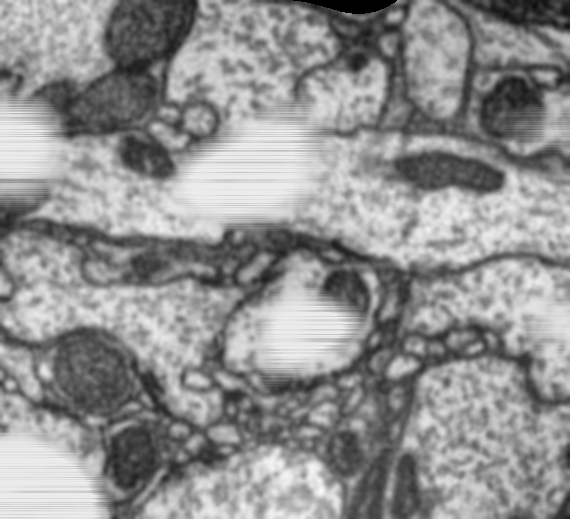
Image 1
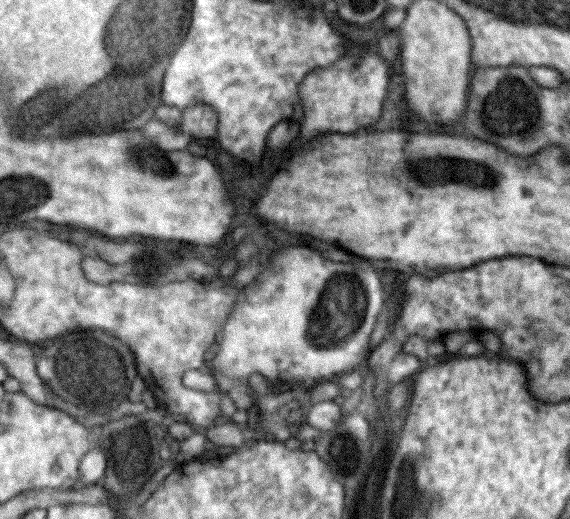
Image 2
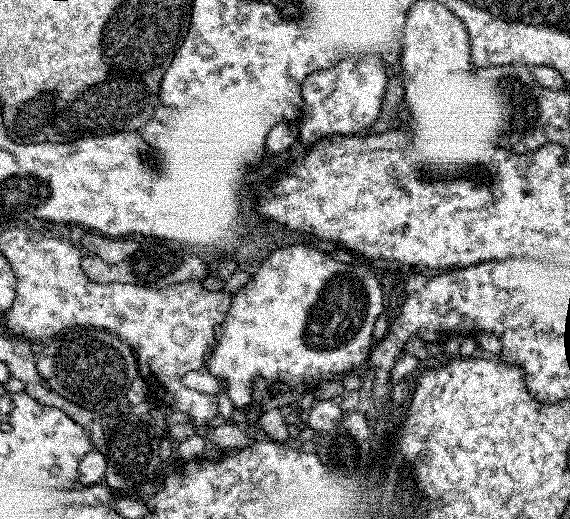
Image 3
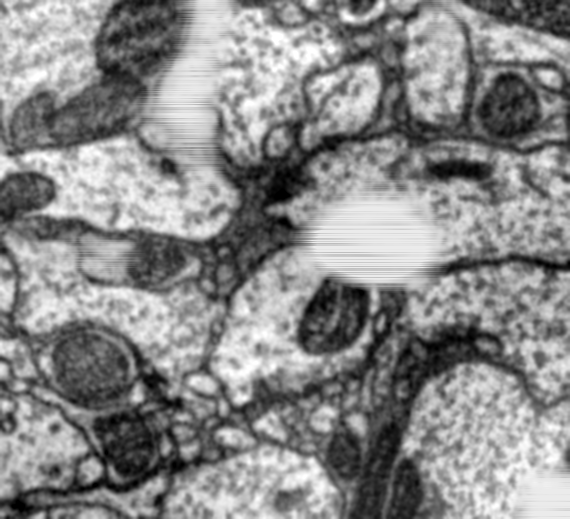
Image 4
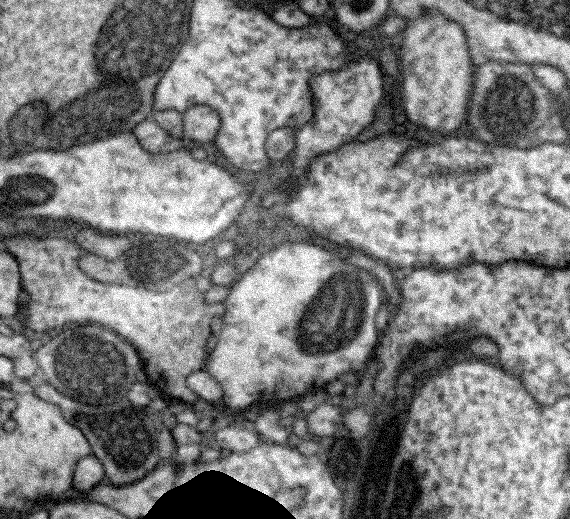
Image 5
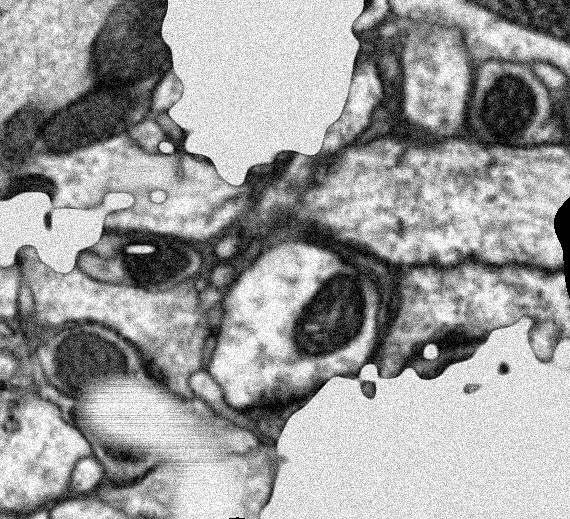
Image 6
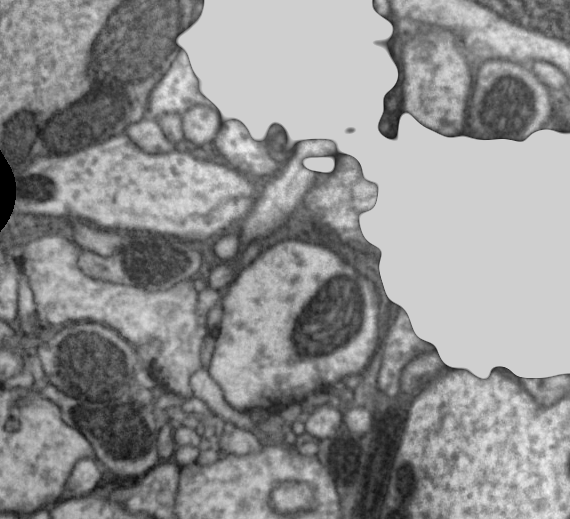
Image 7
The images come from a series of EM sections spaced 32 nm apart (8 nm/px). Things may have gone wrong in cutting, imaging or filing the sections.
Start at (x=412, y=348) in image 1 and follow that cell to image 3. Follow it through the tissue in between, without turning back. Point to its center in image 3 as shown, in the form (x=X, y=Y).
(x=415, y=346)

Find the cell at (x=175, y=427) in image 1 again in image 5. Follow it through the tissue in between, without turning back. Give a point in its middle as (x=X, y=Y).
(x=183, y=435)

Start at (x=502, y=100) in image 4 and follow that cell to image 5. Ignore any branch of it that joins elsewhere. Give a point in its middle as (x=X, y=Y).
(x=509, y=107)

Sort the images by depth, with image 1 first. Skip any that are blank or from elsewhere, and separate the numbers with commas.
1, 2, 3, 4, 5, 6, 7

